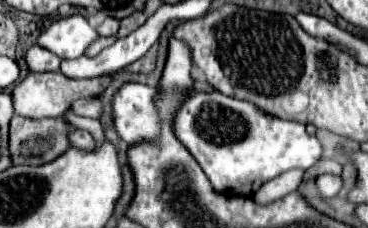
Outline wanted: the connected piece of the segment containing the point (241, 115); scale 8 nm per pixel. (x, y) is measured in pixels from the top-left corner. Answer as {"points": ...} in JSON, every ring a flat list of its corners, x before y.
{"points":[[219,91,187,93,187,99,181,103,181,107,173,115,173,133,181,141,181,145,201,165,201,169,207,175,207,179,211,181,213,189,223,195,251,197,263,183,271,181,273,177,277,177,289,169,307,171,323,155,323,145,319,143,319,139,315,135,307,135,303,123,271,117,271,115,263,113,259,107,255,107,253,103,241,101,235,97,227,97]]}

